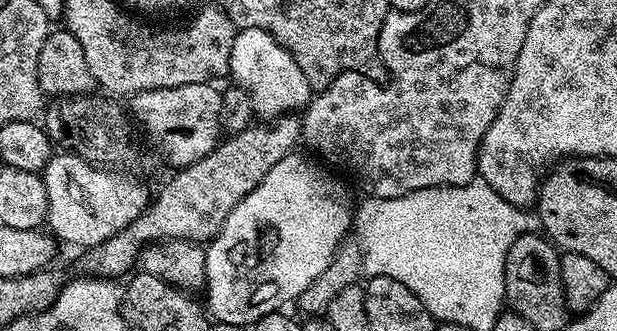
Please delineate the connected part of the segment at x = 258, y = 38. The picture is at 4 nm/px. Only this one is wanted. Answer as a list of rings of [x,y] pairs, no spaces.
[[[251,27],[250,29],[237,29],[233,35],[231,59],[229,60],[229,73],[236,84],[242,85],[250,96],[251,107],[254,114],[261,119],[276,119],[282,115],[293,115],[304,110],[311,100],[311,90],[307,83],[307,75],[299,68],[299,63],[287,52],[279,42],[265,29]]]

